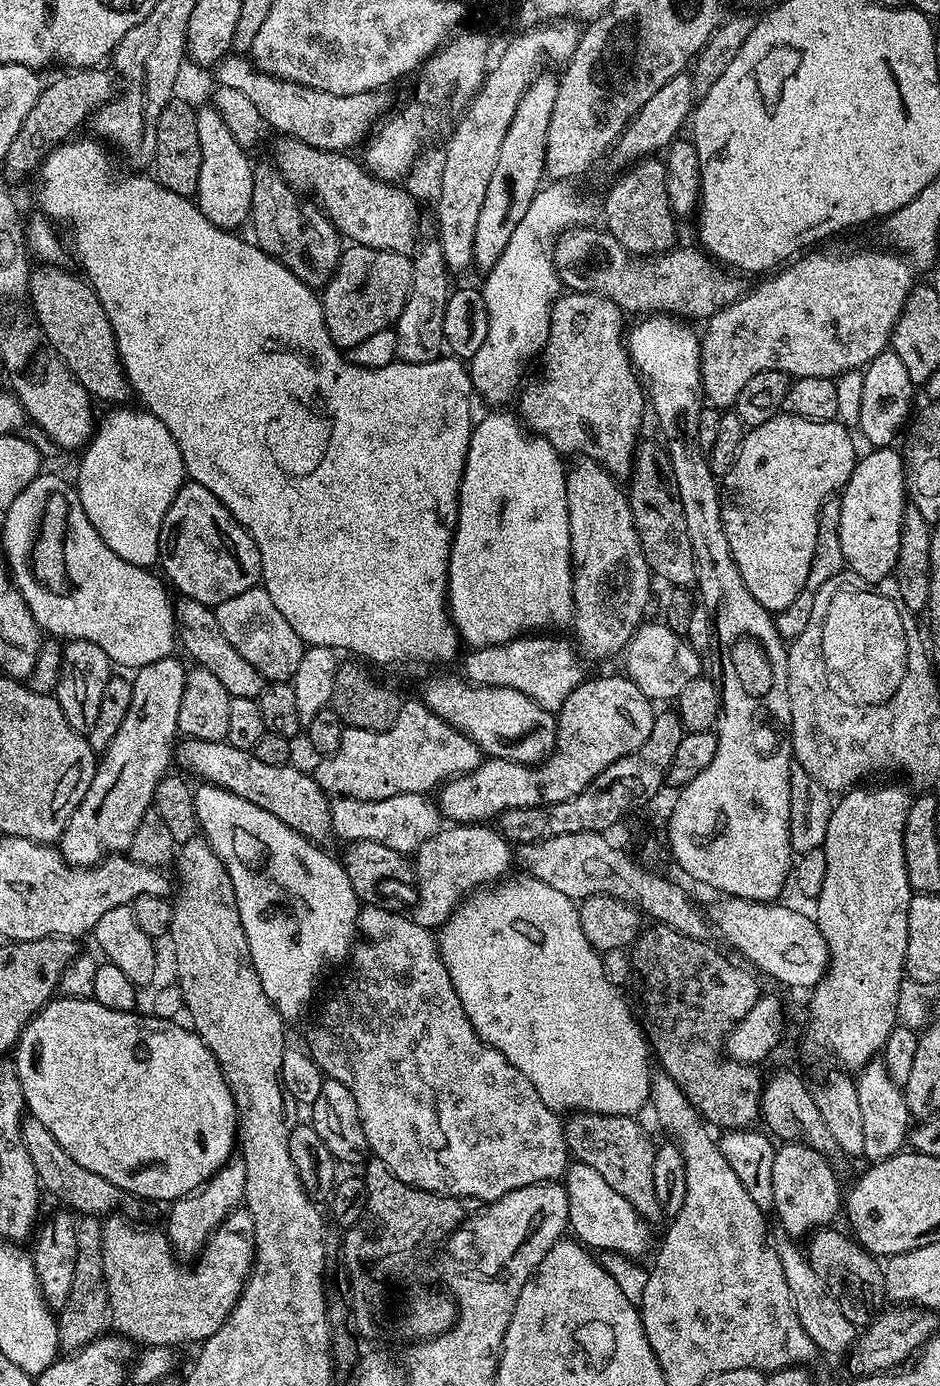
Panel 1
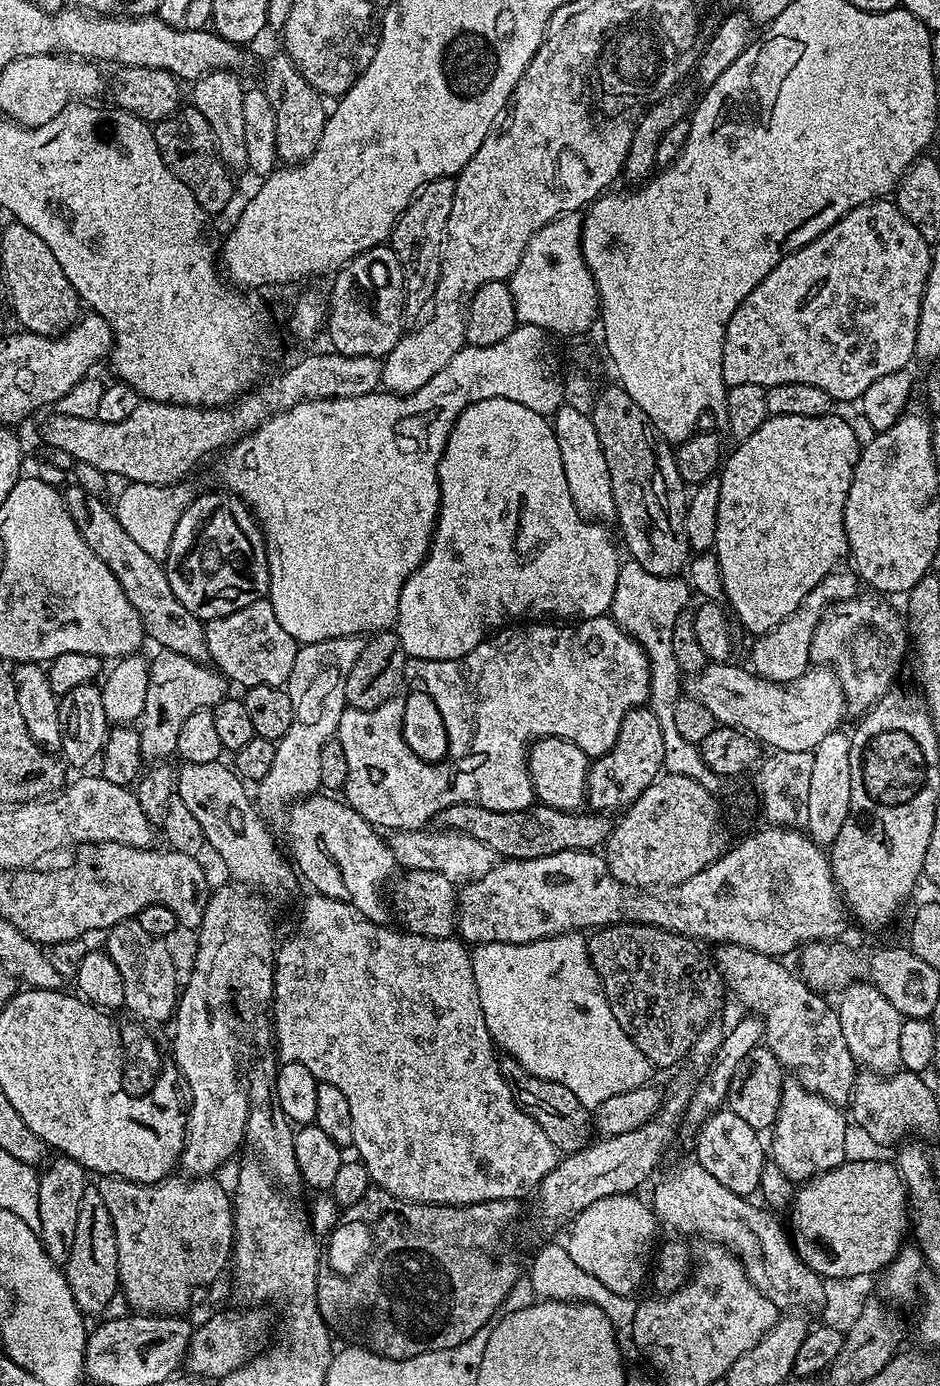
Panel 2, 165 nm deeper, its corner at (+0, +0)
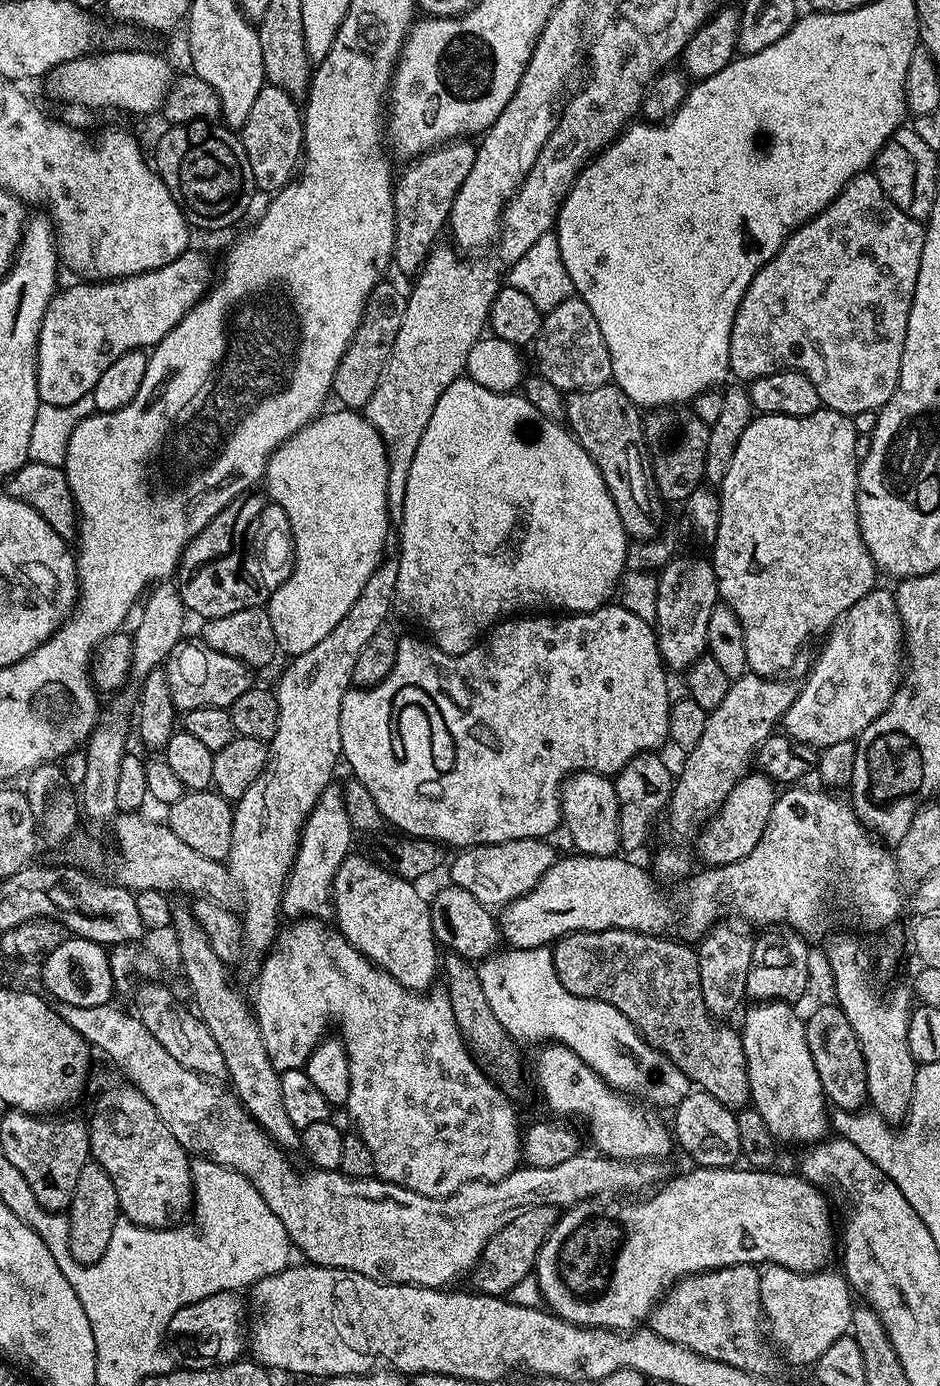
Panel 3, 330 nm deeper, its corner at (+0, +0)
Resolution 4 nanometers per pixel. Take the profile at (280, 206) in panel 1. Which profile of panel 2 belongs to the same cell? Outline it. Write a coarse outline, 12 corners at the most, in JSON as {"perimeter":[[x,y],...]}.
{"perimeter":[[284,52],[267,62],[267,91],[280,90],[277,161],[308,160],[328,108]]}

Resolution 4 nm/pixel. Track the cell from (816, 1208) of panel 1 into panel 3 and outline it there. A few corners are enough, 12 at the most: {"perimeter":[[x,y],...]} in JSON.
{"perimeter":[[756,1002],[738,1028],[750,1104],[778,1142],[811,1146],[830,1112],[805,1021]]}

